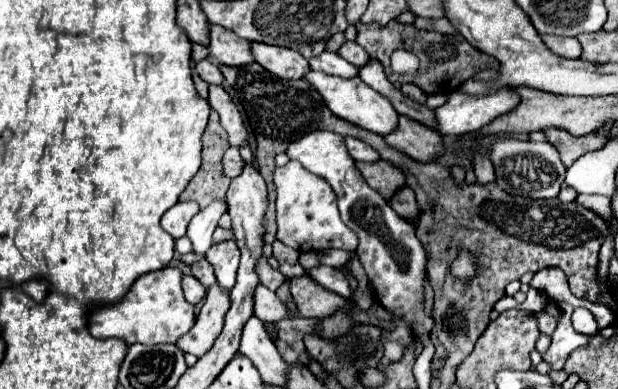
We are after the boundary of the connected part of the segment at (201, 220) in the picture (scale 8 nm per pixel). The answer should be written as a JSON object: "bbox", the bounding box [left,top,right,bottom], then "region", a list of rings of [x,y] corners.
{"bbox":[187,200,227,252],"region":[[[213,200],[207,208],[203,208],[191,222],[187,236],[193,242],[195,252],[207,252],[211,246],[211,236],[217,228],[219,218],[227,212],[227,200]]]}

